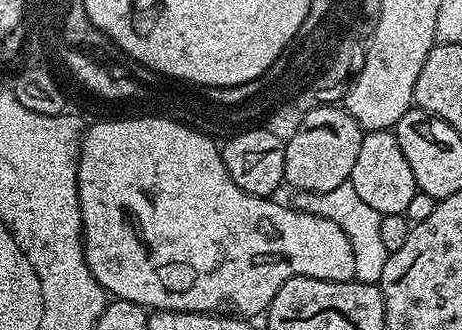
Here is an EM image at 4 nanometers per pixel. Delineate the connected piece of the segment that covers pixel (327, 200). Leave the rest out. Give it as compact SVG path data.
M351 182L342 186L334 186L329 192L301 192L295 197L295 207L301 212L309 212L315 216L325 216L330 222L342 226L342 230L350 238L350 246L354 250L354 270L356 279L361 284L379 285L382 269L388 261L388 251L382 243L382 222L378 210L373 210L368 203L358 198Z

